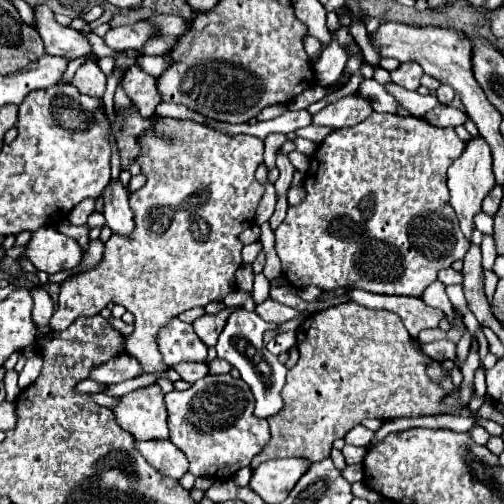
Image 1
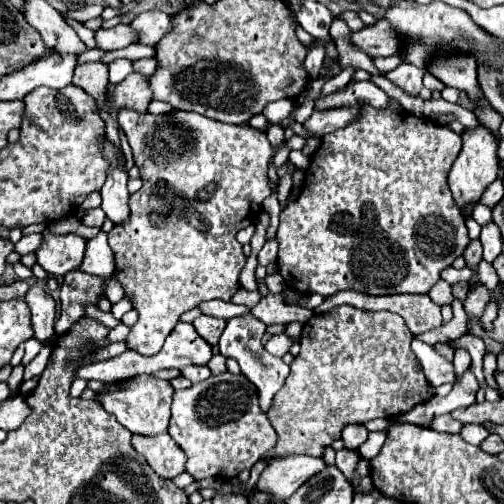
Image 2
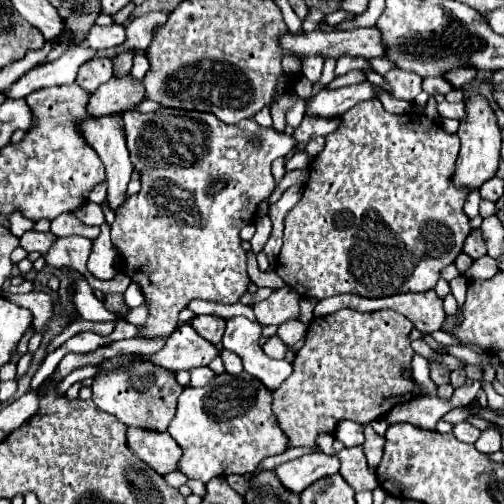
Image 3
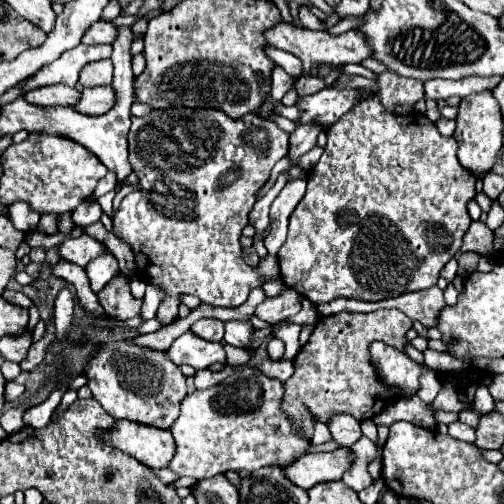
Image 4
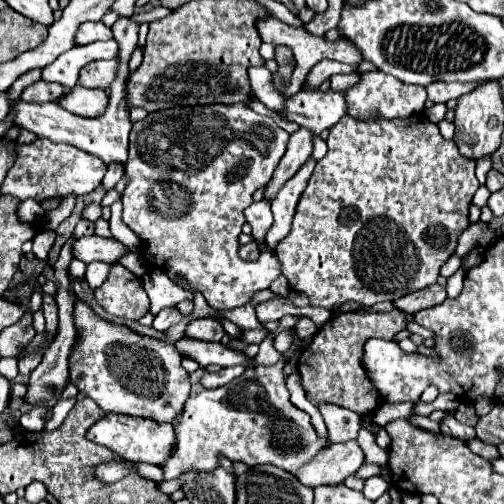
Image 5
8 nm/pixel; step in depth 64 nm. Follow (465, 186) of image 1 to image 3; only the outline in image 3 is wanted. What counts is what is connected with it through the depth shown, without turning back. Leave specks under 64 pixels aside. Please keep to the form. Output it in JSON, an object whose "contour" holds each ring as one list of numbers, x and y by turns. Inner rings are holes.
{"contour":[[474,94,466,100,466,118,460,120,458,128,458,138,462,142,458,162,456,162,456,174,454,174,454,184,466,186,470,190,480,188,486,180,490,180,496,174,498,162,500,162,500,136,502,128,498,126,498,118,482,94]]}

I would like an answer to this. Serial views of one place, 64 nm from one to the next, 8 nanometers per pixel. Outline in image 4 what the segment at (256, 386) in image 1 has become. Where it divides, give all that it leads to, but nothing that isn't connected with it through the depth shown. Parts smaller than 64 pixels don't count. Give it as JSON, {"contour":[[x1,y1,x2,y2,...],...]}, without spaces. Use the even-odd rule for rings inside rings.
{"contour":[[226,322,224,328,226,344,242,346,242,348,250,348,252,346,250,334,252,334,254,326,250,322],[264,362,264,364,258,364,256,368,260,368,262,372,268,372,268,376,278,376,280,380,288,380,292,374,294,374,294,364,292,362]]}

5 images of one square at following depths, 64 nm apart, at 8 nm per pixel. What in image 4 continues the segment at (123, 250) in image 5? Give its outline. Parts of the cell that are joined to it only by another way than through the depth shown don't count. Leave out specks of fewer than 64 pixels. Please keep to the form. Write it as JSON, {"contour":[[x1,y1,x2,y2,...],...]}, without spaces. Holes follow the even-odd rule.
{"contour":[[80,236,80,238,66,238,60,246,60,256,62,260,76,262,78,266,86,266,90,260,108,254,108,246,100,240,94,240,90,236]]}

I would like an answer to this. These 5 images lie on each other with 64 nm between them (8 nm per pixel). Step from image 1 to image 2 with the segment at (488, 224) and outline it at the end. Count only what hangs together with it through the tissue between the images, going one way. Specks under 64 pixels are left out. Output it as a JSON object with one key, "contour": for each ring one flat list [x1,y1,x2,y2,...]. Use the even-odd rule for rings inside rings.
{"contour":[[478,202,476,208,474,208,474,212,472,212,472,218,474,218,480,226,484,226,484,224,488,224,488,220,492,220,492,208,488,208,488,206,484,206,482,202]]}

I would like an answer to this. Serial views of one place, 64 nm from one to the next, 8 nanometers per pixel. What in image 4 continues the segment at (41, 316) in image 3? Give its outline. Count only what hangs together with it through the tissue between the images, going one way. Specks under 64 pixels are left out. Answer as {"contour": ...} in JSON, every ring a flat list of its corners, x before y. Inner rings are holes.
{"contour":[[6,290,4,294,2,294,8,302,12,302,12,304,18,304,18,306,24,306,24,308,30,308,34,302,26,296,26,294,22,294,22,292,14,292,14,290]]}

